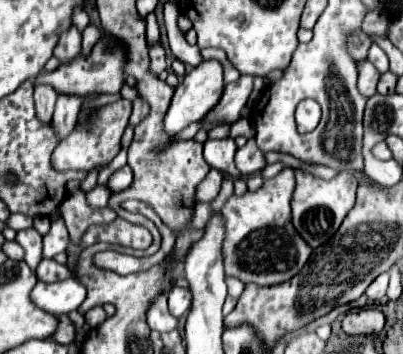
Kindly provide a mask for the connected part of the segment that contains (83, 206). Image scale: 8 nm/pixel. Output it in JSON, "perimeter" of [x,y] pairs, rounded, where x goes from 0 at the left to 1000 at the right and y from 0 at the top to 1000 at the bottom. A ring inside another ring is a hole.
{"perimeter":[[[189,525],[179,531],[179,542],[169,542],[164,565],[149,582],[149,605],[174,655],[179,684],[194,684],[194,672],[203,672],[213,638],[228,638],[243,627],[278,627],[288,616],[288,599],[268,582],[228,588],[213,565],[213,542],[203,537],[203,525]]]}

